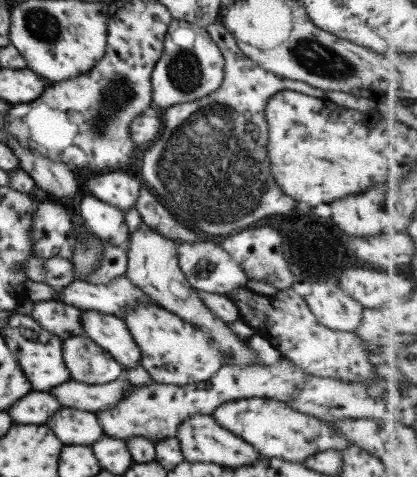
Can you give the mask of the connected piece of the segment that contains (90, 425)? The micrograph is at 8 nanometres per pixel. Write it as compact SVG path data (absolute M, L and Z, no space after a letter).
M63 407L51 415L45 425L51 427L55 437L65 445L91 445L103 435L95 415L79 409Z

